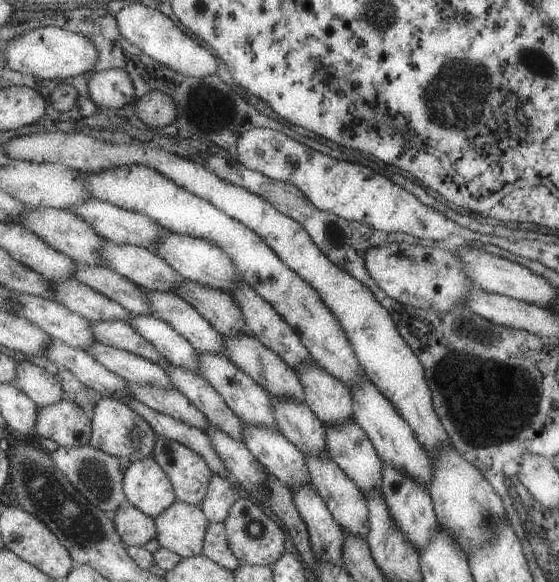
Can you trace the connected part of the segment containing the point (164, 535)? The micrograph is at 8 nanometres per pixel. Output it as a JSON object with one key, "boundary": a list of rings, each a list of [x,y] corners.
{"boundary":[[[176,500],[172,507],[166,509],[162,515],[156,517],[156,525],[158,528],[158,535],[156,537],[161,547],[170,549],[183,558],[198,557],[202,555],[204,549],[204,541],[206,533],[212,523],[208,521],[208,517],[201,506],[195,506],[180,500]]]}

